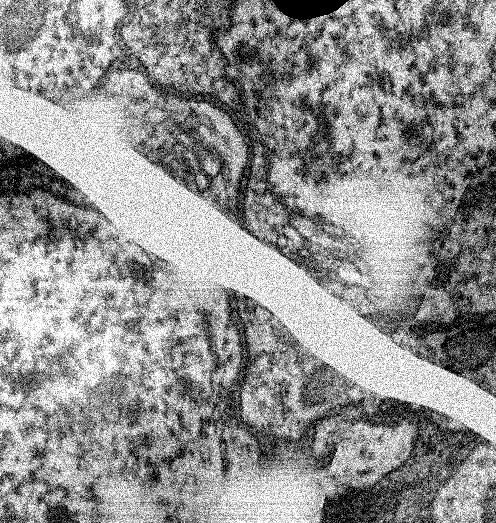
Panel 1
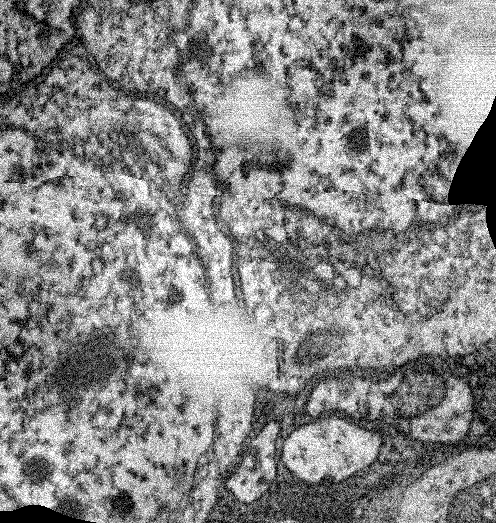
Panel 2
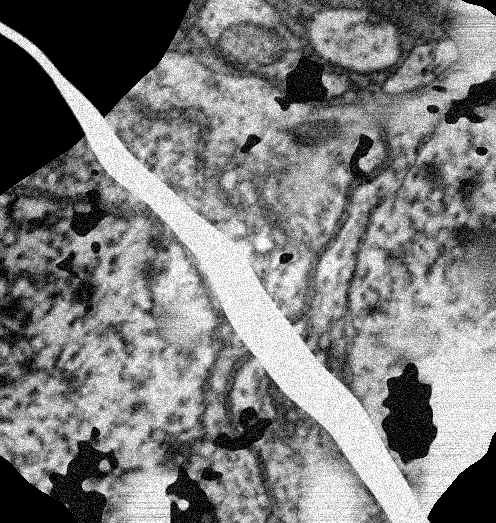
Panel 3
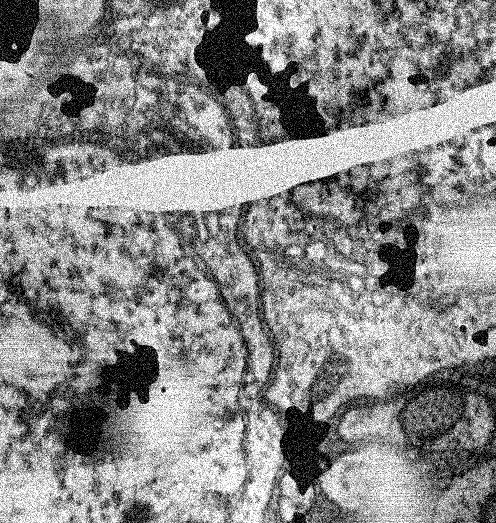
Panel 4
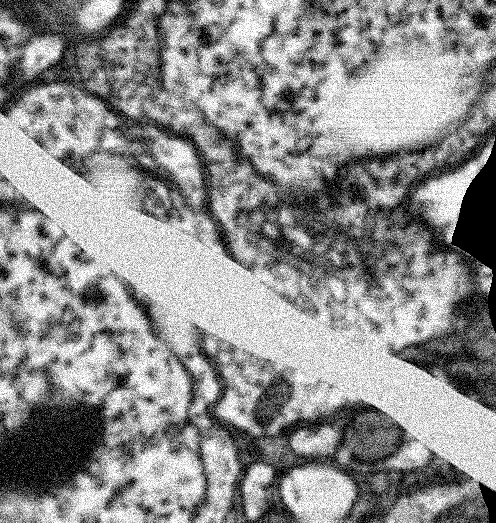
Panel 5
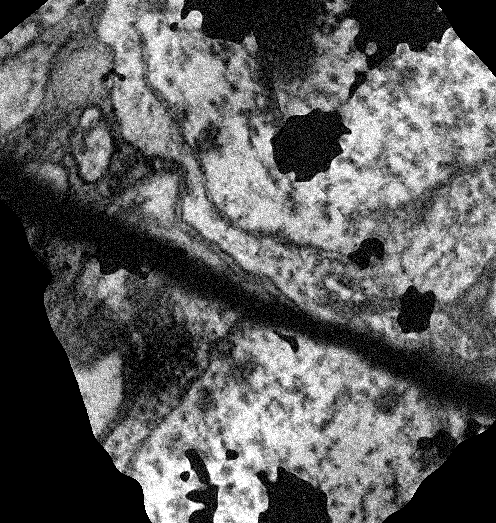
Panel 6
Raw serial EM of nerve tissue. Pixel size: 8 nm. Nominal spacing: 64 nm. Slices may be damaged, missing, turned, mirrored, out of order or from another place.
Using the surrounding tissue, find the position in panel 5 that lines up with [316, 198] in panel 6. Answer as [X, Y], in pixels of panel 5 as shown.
[102, 335]

